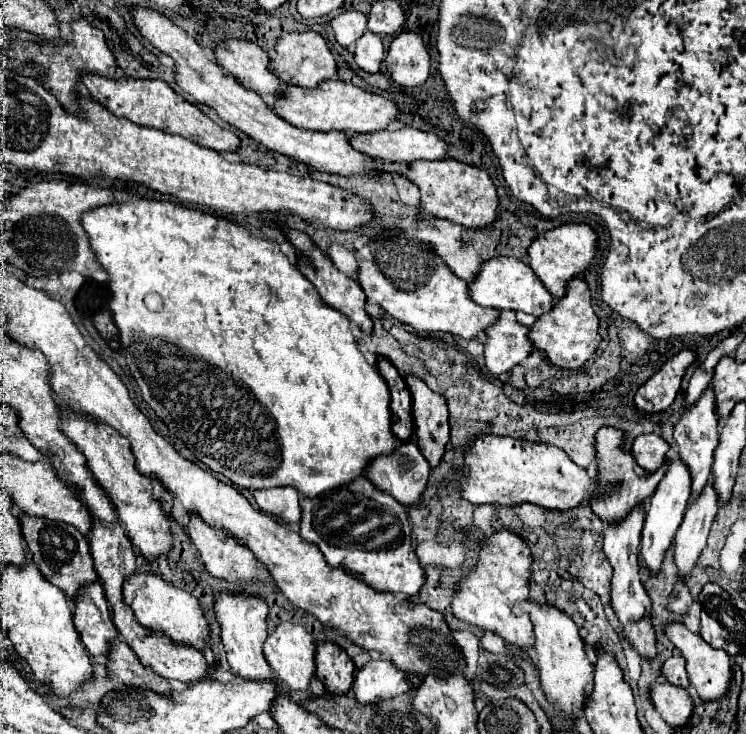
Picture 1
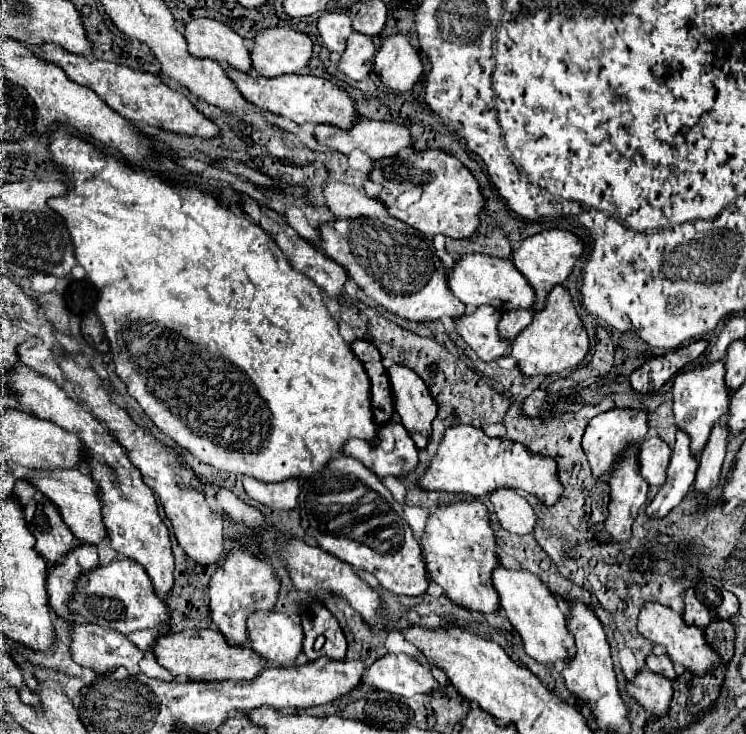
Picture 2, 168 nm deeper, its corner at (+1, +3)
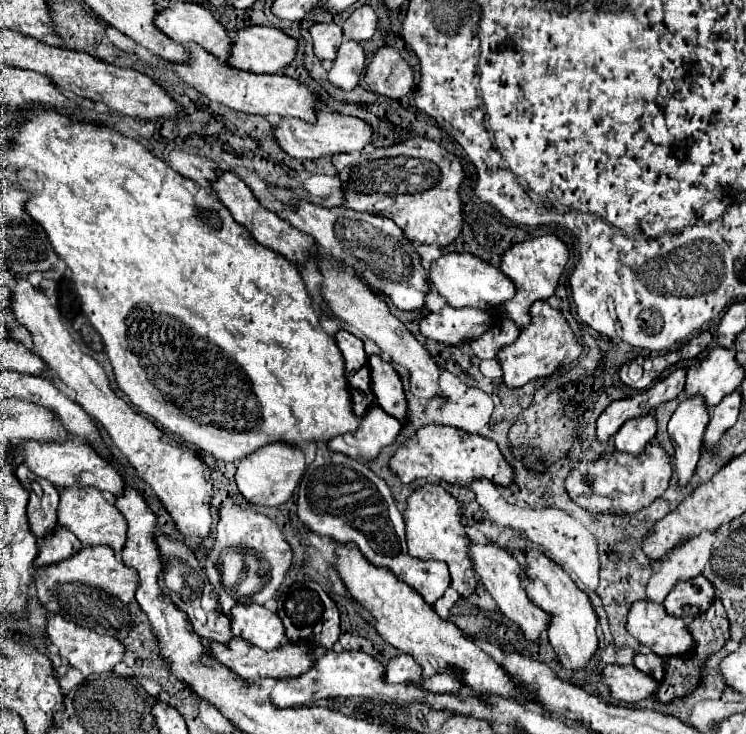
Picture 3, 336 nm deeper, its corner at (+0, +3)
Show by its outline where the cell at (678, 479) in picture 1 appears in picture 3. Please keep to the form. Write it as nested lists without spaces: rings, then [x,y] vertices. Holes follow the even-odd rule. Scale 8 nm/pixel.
[[[682,397],[678,409],[668,421],[668,435],[676,449],[674,467],[680,485],[686,485],[694,475],[708,419],[710,411],[702,405],[702,397]]]

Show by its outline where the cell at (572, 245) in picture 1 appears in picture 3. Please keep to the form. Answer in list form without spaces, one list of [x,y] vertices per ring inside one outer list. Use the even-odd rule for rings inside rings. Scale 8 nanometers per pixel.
[[[544,235],[544,237],[538,237],[538,239],[522,241],[522,243],[510,247],[502,255],[500,269],[502,269],[502,273],[506,273],[506,277],[516,287],[516,295],[502,305],[502,313],[506,317],[510,317],[516,323],[516,327],[522,329],[524,325],[530,323],[528,309],[530,309],[530,305],[534,301],[538,301],[538,299],[546,301],[548,297],[554,295],[558,279],[560,279],[560,275],[564,271],[566,261],[568,261],[568,249],[566,249],[566,245],[556,235]]]

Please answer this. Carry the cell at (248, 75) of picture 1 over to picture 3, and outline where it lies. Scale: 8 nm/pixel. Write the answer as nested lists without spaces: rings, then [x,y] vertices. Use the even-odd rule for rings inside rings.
[[[174,3],[160,9],[154,17],[154,25],[172,41],[190,45],[196,43],[226,63],[230,53],[230,37],[226,29],[214,19],[210,11],[194,3]]]

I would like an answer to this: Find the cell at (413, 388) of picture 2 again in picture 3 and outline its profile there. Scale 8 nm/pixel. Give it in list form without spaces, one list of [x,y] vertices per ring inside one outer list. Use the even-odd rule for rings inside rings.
[[[370,355],[368,365],[370,365],[370,381],[372,381],[372,393],[376,397],[376,403],[386,413],[390,413],[392,417],[404,423],[406,399],[404,399],[404,389],[402,389],[398,373],[380,355]]]

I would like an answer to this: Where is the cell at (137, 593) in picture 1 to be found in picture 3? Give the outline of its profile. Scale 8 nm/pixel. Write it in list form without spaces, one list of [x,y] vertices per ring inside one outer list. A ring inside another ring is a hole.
[[[86,545],[70,559],[34,569],[34,585],[40,603],[50,613],[66,617],[66,621],[74,621],[76,625],[94,629],[100,635],[118,635],[120,631],[126,631],[126,625],[132,625],[134,613],[140,609],[134,599],[138,573],[116,559],[114,551],[106,545]]]

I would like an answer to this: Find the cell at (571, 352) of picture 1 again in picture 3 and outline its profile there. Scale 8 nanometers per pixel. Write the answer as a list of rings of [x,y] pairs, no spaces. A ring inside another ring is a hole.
[[[536,301],[530,307],[530,325],[520,329],[518,339],[512,345],[506,345],[498,351],[496,359],[504,371],[502,381],[508,387],[522,387],[532,379],[538,377],[548,377],[552,375],[558,367],[566,367],[578,361],[582,355],[582,347],[576,341],[572,329],[568,327],[566,319],[558,309],[552,309],[546,301]]]

